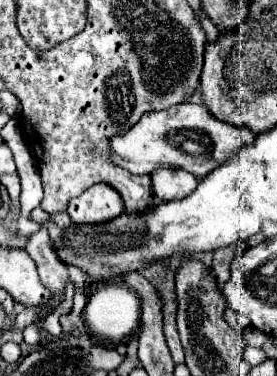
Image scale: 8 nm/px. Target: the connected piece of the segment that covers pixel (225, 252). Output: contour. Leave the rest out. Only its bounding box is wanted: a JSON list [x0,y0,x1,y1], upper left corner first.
[213,244,245,286]

